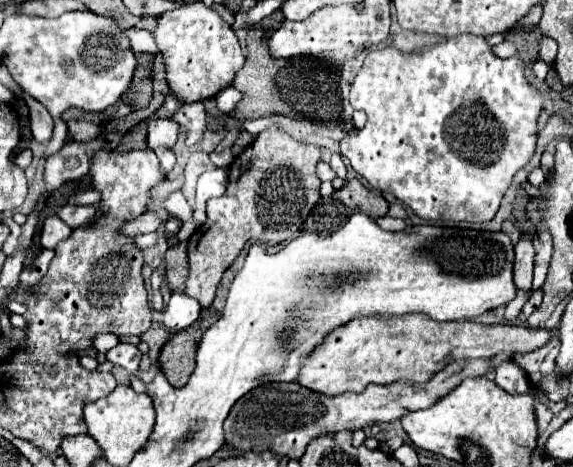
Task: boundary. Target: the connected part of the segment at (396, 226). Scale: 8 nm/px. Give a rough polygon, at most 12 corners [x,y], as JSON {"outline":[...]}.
{"outline":[[389,215],[377,219],[385,231],[401,231],[407,227],[403,219]]}

